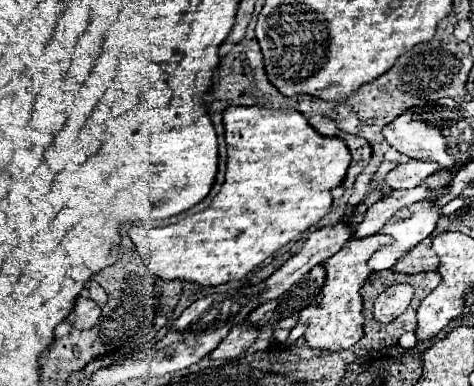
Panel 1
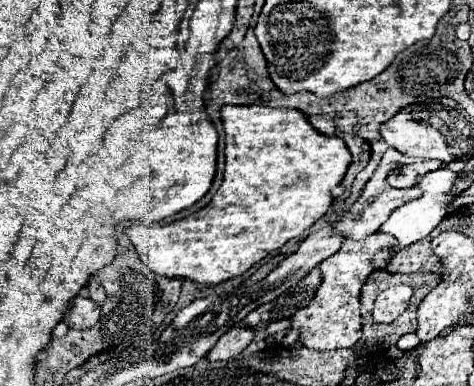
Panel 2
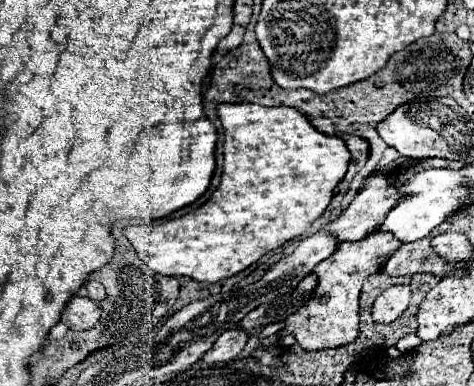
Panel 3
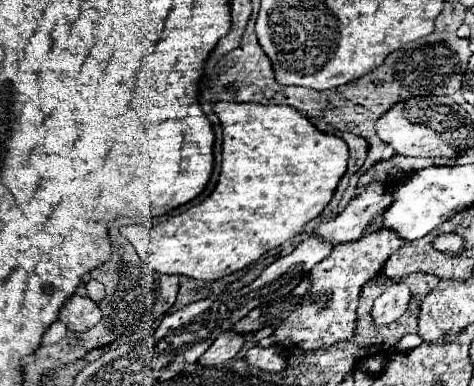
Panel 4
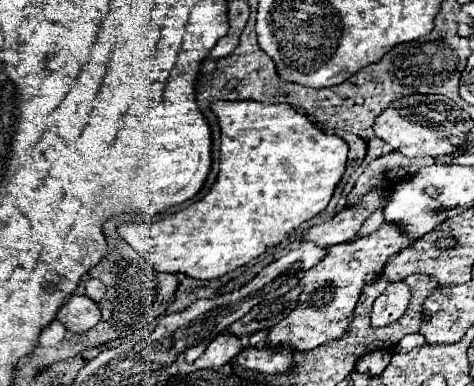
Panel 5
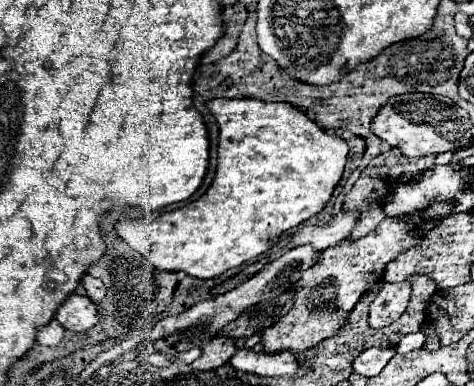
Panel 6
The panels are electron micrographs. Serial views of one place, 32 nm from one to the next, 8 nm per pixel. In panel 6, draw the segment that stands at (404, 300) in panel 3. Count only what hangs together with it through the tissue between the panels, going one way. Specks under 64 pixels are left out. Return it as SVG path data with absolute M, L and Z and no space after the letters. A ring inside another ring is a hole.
M408 280L384 282L382 290L376 294L374 302L370 304L368 326L378 330L378 328L384 328L384 326L392 324L394 320L398 320L408 306L410 290L412 290L412 284Z

